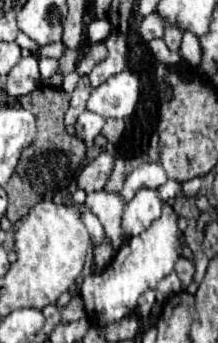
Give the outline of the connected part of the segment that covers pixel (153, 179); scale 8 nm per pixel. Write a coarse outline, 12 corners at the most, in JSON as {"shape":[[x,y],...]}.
{"shape":[[159,163],[137,167],[123,183],[121,199],[129,203],[141,187],[168,181]]}

